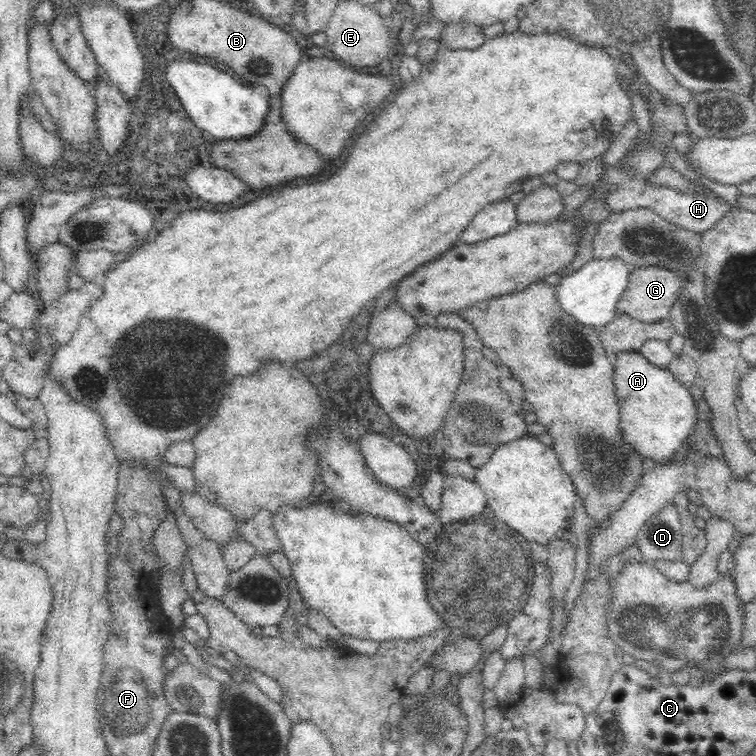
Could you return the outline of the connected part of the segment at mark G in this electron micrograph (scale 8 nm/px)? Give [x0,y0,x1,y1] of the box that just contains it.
[617,264,694,322]

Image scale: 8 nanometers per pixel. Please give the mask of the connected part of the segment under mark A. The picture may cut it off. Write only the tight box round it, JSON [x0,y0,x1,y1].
[612,350,696,464]

